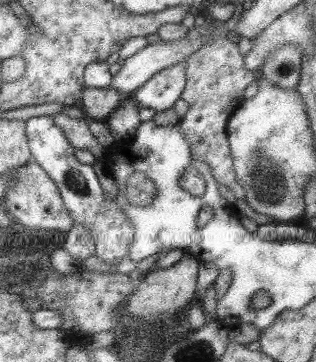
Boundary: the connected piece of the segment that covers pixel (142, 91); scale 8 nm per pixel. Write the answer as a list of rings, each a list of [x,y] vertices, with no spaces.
[[[184,61],[163,68],[141,84],[130,98],[145,109],[160,112],[172,107],[185,85]]]

